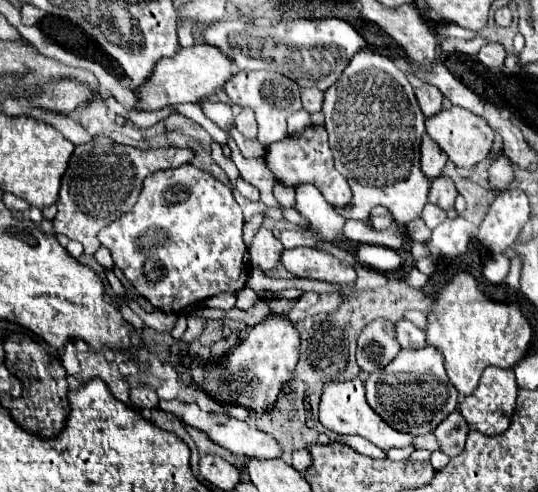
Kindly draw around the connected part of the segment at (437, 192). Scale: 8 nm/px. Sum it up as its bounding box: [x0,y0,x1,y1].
[429,176,457,210]

